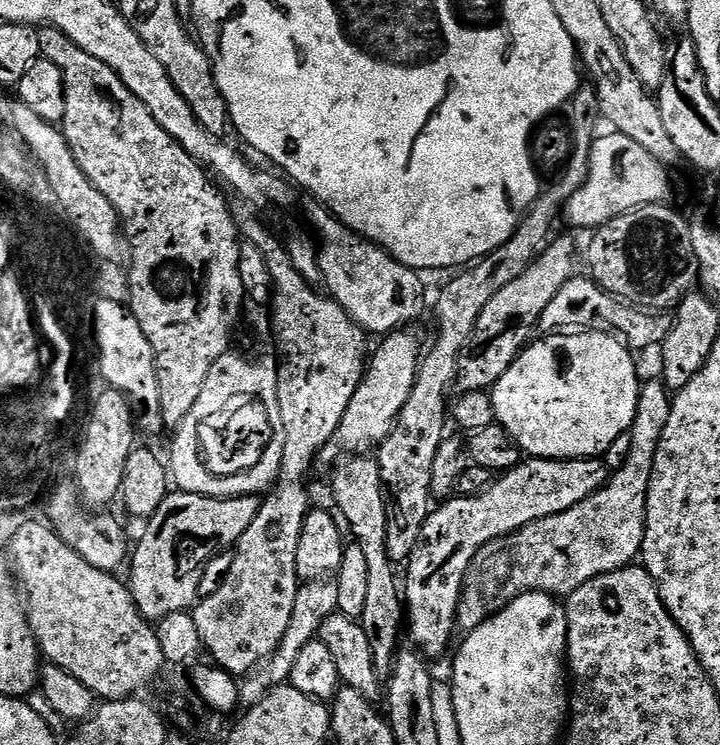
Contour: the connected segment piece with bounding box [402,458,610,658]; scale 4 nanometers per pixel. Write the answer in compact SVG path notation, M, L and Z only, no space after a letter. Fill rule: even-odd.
M528 458L516 468L503 473L483 492L475 492L473 496L453 495L445 499L441 508L433 507L428 513L426 522L418 534L418 546L414 546L412 555L406 561L408 568L408 581L402 584L402 599L406 605L406 632L412 635L412 640L417 649L425 657L440 656L448 648L452 640L452 632L457 631L456 615L460 599L464 593L464 579L472 570L472 563L482 550L492 540L500 540L510 536L518 529L526 527L530 522L553 516L559 512L570 510L570 506L578 506L590 494L603 488L608 483L609 468L600 458L581 458L578 460L541 460Z

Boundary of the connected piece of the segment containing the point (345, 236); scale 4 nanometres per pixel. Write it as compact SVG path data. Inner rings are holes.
M312 202L309 206L308 220L320 243L318 255L323 283L328 284L327 291L342 306L352 323L368 334L387 334L407 329L423 314L424 280L417 269L408 268L373 240L347 228L319 202Z

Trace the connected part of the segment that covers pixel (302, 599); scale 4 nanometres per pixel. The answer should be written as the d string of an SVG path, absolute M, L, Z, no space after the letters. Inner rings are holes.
M325 578L322 580L310 580L301 583L298 594L294 598L294 614L290 616L290 626L286 630L286 638L274 650L269 660L263 660L257 668L247 673L246 682L239 685L239 703L244 706L251 706L262 702L266 694L273 688L280 687L291 677L294 670L294 661L298 659L298 653L306 646L306 642L317 639L320 634L322 622L334 614L334 606L338 602L338 586L335 579Z

